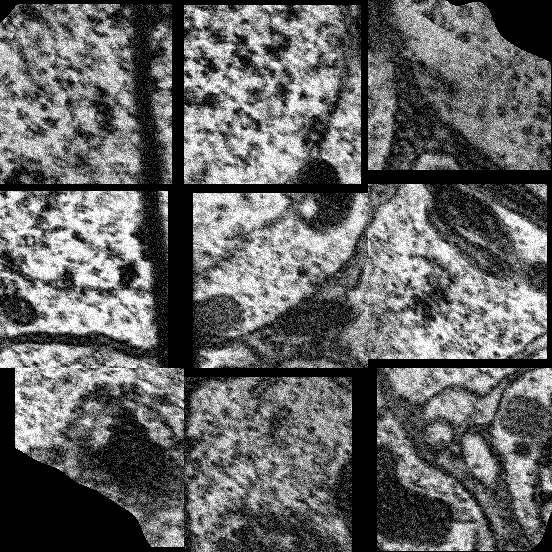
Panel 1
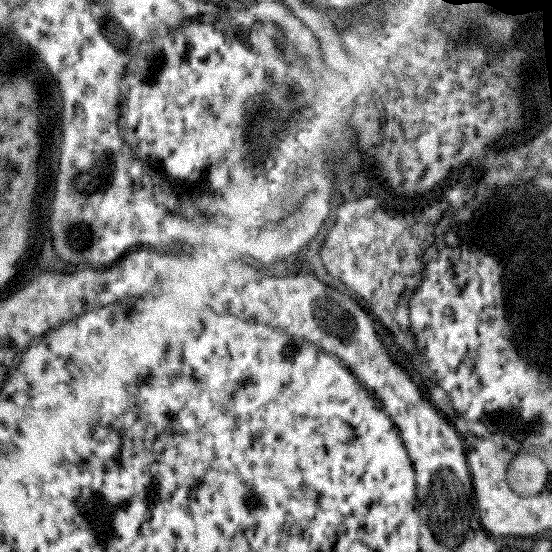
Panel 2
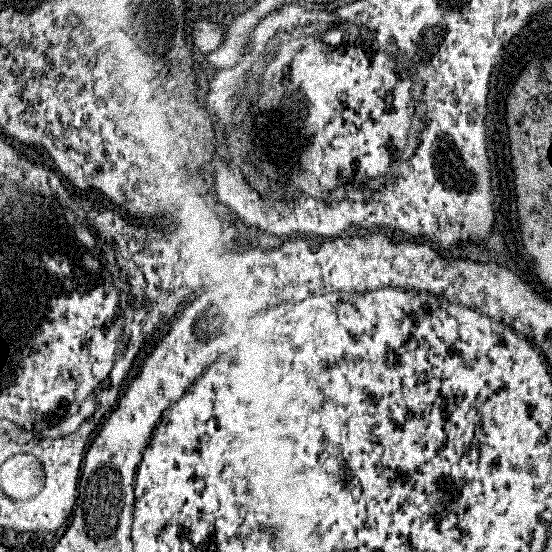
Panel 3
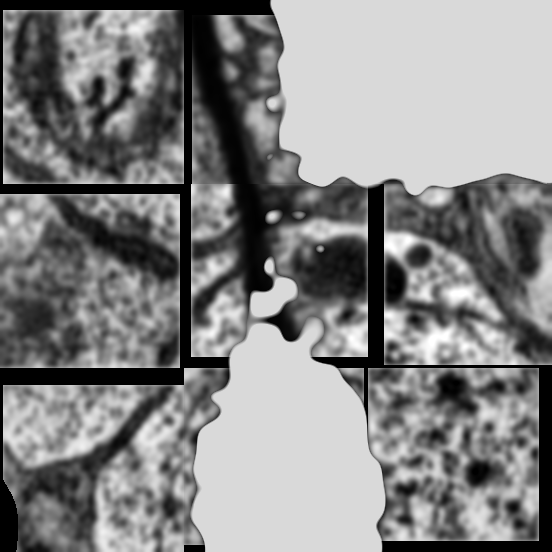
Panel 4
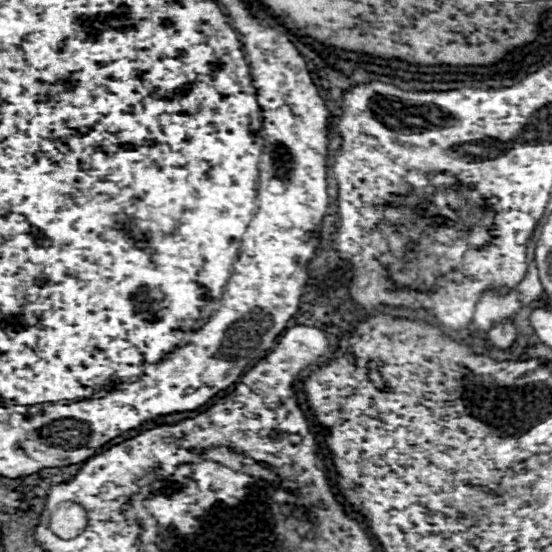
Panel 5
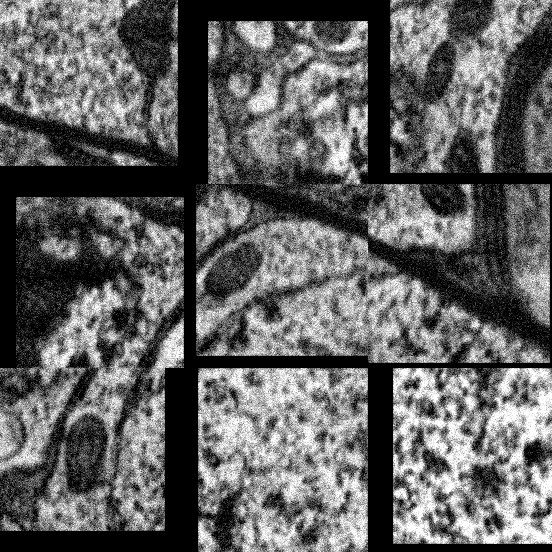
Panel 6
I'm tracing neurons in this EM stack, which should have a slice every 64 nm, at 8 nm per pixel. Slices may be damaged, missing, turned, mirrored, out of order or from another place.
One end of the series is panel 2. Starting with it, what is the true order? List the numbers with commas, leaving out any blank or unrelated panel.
2, 3, 6, 5, 1, 4

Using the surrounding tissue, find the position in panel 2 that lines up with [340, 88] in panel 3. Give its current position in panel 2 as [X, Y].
[214, 91]

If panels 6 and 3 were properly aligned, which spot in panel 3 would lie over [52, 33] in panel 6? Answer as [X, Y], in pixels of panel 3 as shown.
[70, 45]

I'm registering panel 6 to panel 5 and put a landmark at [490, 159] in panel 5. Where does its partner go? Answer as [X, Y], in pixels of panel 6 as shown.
[425, 76]

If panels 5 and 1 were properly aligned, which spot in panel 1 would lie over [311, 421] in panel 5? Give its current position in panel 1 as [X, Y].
[187, 429]

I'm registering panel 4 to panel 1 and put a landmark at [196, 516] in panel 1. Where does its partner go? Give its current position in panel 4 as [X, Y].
[97, 170]

